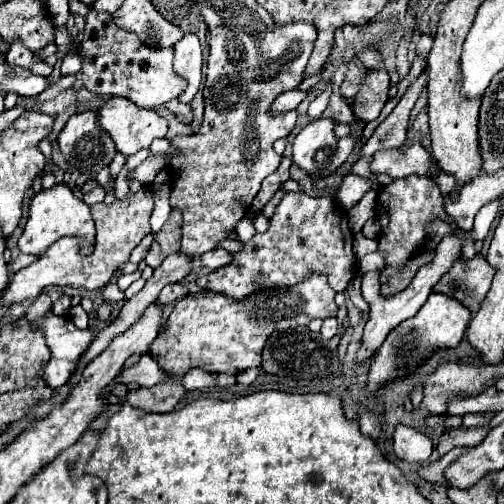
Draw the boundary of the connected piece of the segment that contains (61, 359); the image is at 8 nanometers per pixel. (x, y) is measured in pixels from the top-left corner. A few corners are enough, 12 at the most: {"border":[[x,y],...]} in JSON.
{"border":[[52,311],[32,322],[52,351],[48,387],[74,375],[92,333]]}

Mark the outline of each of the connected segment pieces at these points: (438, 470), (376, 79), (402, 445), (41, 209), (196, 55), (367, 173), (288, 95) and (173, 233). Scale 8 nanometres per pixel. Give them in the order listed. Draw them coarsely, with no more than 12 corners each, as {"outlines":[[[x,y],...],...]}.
{"outlines":[[[466,447],[452,449],[438,461],[420,469],[420,475],[438,485],[446,485],[444,469],[452,459],[466,451]],[[390,75],[368,77],[352,103],[360,121],[374,121],[388,101]],[[406,425],[394,433],[394,453],[408,463],[424,463],[432,441]],[[56,183],[32,197],[18,247],[44,255],[62,237],[90,255],[90,207]],[[194,33],[174,43],[174,71],[188,81],[190,103],[200,87],[202,47]],[[372,155],[352,167],[351,173],[362,179],[374,179],[376,173],[370,171]],[[284,91],[274,99],[270,113],[298,109],[308,91]],[[172,209],[144,261],[156,269],[180,249],[182,213]]]}

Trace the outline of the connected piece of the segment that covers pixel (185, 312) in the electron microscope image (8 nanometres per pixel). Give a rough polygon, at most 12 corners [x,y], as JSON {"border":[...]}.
{"border":[[324,273],[242,301],[176,303],[148,347],[164,373],[260,367],[274,331],[338,311]]}

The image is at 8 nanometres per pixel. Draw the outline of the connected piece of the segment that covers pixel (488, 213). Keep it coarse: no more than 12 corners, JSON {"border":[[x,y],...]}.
{"border":[[490,201],[478,211],[474,229],[466,231],[474,241],[488,235],[500,201]]}

